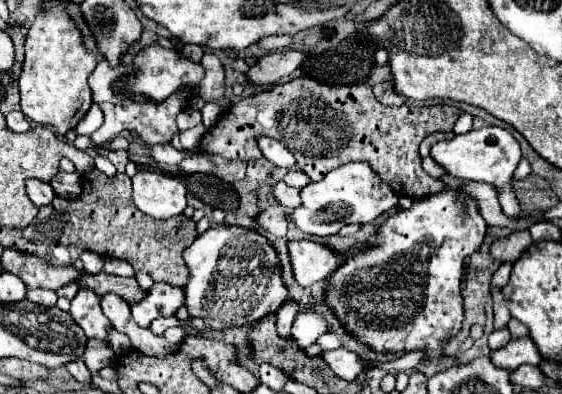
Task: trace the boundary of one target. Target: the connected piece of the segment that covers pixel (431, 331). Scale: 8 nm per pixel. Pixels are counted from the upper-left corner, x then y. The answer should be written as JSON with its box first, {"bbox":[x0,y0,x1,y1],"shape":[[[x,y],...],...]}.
{"bbox":[324,190,486,362],"shape":[[[446,190],[446,192],[440,192],[440,194],[430,194],[426,198],[418,198],[412,202],[410,208],[398,208],[396,214],[390,214],[386,220],[380,222],[378,226],[378,232],[374,236],[368,238],[368,248],[364,250],[358,250],[358,252],[352,252],[342,266],[338,266],[330,276],[328,276],[328,284],[324,288],[324,304],[334,310],[334,314],[338,316],[338,320],[344,324],[346,332],[352,334],[358,342],[366,344],[370,350],[374,352],[384,352],[384,354],[402,354],[402,352],[412,352],[412,350],[422,350],[424,356],[422,356],[422,362],[428,362],[428,360],[434,360],[434,358],[440,358],[444,356],[444,348],[446,344],[450,342],[450,338],[454,338],[460,328],[462,328],[462,320],[464,320],[464,306],[462,306],[462,274],[464,274],[464,264],[466,264],[466,258],[472,256],[484,242],[484,236],[486,236],[486,222],[482,220],[480,212],[478,212],[478,204],[474,200],[468,200],[468,202],[462,202],[462,198],[458,196],[456,190]]]}

